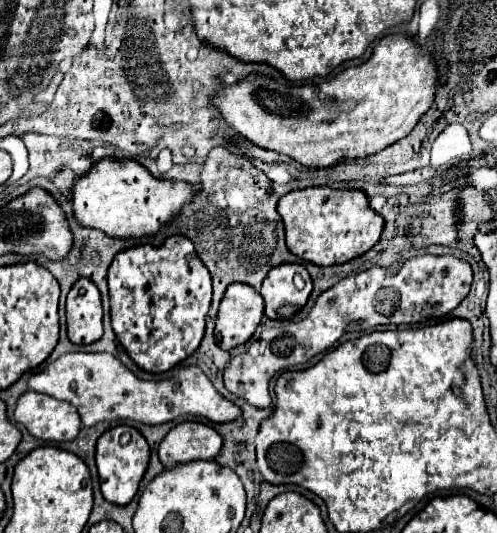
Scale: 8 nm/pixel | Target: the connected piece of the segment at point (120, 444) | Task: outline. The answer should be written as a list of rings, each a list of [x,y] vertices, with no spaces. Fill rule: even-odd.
[[[117,425],[113,429],[107,429],[97,441],[97,469],[105,499],[115,505],[127,505],[137,493],[139,481],[147,469],[147,461],[149,461],[149,443],[135,427]]]

